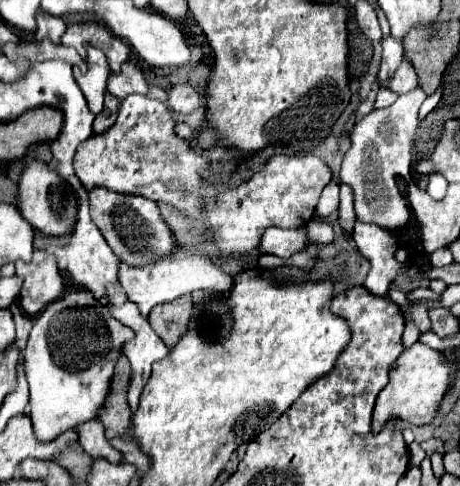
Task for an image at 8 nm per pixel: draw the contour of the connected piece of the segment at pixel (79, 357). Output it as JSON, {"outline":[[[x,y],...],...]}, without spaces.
{"outline":[[[91,291],[69,293],[41,311],[23,351],[29,381],[29,417],[37,441],[49,443],[79,423],[97,419],[111,391],[115,357],[123,355],[123,345],[133,337],[133,331],[117,321]]]}

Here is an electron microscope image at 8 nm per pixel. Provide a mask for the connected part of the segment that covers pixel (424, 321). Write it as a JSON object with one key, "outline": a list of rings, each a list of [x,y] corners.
{"outline":[[[413,305],[413,309],[411,309],[411,319],[415,321],[415,325],[419,327],[421,333],[431,331],[431,323],[429,323],[429,317],[427,317],[427,309],[425,309],[423,305]]]}

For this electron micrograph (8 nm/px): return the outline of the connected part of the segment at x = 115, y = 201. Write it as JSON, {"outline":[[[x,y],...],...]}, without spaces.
{"outline":[[[93,189],[89,193],[89,203],[91,203],[91,217],[93,223],[99,227],[103,233],[105,241],[113,249],[113,253],[127,265],[131,267],[145,267],[151,261],[163,259],[173,255],[175,251],[175,235],[171,225],[163,219],[157,203],[141,197],[131,197],[131,195],[117,195],[113,191],[105,189]]]}

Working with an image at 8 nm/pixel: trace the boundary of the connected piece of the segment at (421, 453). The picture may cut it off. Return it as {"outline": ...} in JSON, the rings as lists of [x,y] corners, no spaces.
{"outline":[[[414,441],[408,446],[411,466],[419,466],[421,464],[421,461],[426,457],[425,451],[418,444],[419,443]]]}

